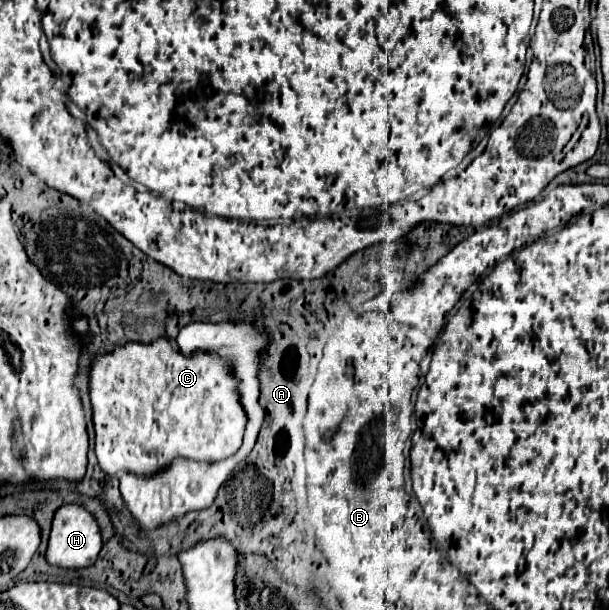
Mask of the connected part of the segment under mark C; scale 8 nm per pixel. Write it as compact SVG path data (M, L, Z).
M159 339L153 345L127 343L111 355L99 357L91 369L91 401L93 425L97 433L97 459L101 469L107 475L127 471L151 473L167 467L177 455L195 461L219 461L233 455L237 447L241 447L245 427L245 413L237 399L235 387L237 381L231 375L231 369L225 367L223 359L203 353L183 357L179 351L173 351L167 339Z

